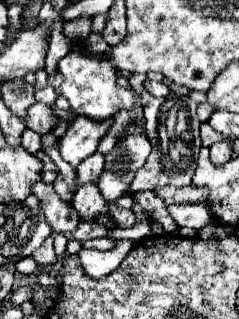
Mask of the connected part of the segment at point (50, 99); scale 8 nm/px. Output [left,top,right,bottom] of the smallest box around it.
[35,86,57,106]

